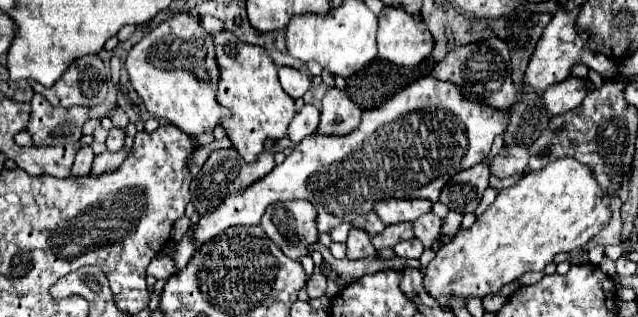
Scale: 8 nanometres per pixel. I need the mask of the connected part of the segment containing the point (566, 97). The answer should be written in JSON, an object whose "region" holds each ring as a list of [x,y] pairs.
{"region":[[[571,74],[567,80],[549,86],[543,94],[543,100],[549,114],[557,116],[567,114],[571,108],[577,108],[585,98],[585,94],[587,94],[587,82]]]}

